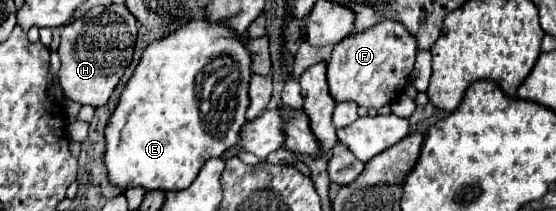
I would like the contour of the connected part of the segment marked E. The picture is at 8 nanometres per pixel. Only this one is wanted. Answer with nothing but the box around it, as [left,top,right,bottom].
[104,19,252,191]

